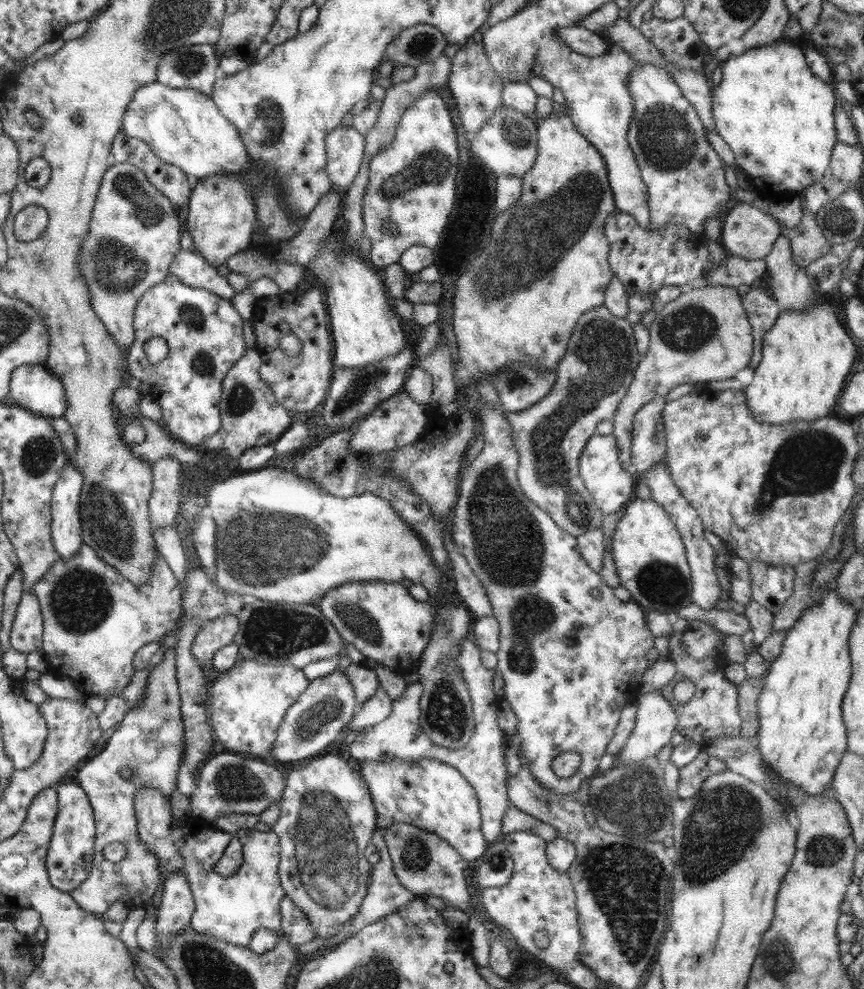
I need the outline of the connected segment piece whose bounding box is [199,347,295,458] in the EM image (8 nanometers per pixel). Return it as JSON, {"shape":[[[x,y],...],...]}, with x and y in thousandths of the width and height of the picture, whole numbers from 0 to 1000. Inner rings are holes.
{"shape":[[[292,351],[284,354],[257,385],[257,398],[253,404],[256,430],[245,439],[238,442],[233,458],[247,455],[262,455],[269,462],[275,463],[285,455],[295,451],[315,450],[324,440],[340,427],[340,419],[331,415],[319,404],[317,395],[301,381],[302,360]]]}

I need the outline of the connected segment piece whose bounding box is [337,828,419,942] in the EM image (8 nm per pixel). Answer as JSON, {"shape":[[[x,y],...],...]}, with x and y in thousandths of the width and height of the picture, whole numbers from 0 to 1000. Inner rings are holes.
{"shape":[[[435,837],[432,846],[429,847],[429,852],[436,855],[440,868],[435,874],[432,874],[428,884],[429,890],[425,896],[424,906],[417,915],[417,920],[406,928],[405,934],[402,936],[398,935],[397,939],[392,941],[390,952],[396,952],[398,949],[405,948],[418,938],[421,938],[421,936],[435,932],[439,928],[442,928],[448,924],[454,924],[459,918],[463,918],[481,907],[485,907],[475,899],[470,900],[457,887],[457,884],[455,883],[455,872],[453,871],[448,859],[443,840]]]}

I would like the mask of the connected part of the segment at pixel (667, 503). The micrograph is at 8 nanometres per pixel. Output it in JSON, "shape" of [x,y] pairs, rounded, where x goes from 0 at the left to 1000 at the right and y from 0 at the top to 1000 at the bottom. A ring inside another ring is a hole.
{"shape":[[[769,463],[747,479],[743,486],[752,493],[753,505],[773,519],[773,522],[778,525],[778,528],[782,531],[782,534],[787,539],[789,548],[793,552],[795,567],[800,574],[802,601],[799,605],[802,608],[802,611],[806,611],[815,617],[825,617],[838,605],[836,605],[833,601],[833,593],[831,590],[831,584],[829,584],[829,557],[819,547],[815,545],[816,534],[814,533],[810,521],[796,506],[789,502],[789,498],[780,489]]]}

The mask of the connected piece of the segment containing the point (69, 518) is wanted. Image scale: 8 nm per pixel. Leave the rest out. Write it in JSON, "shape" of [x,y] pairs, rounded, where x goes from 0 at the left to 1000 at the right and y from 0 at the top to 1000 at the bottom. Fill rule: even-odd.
{"shape":[[[82,466],[65,486],[59,502],[59,545],[69,565],[79,566],[96,551],[93,496],[96,479]]]}

